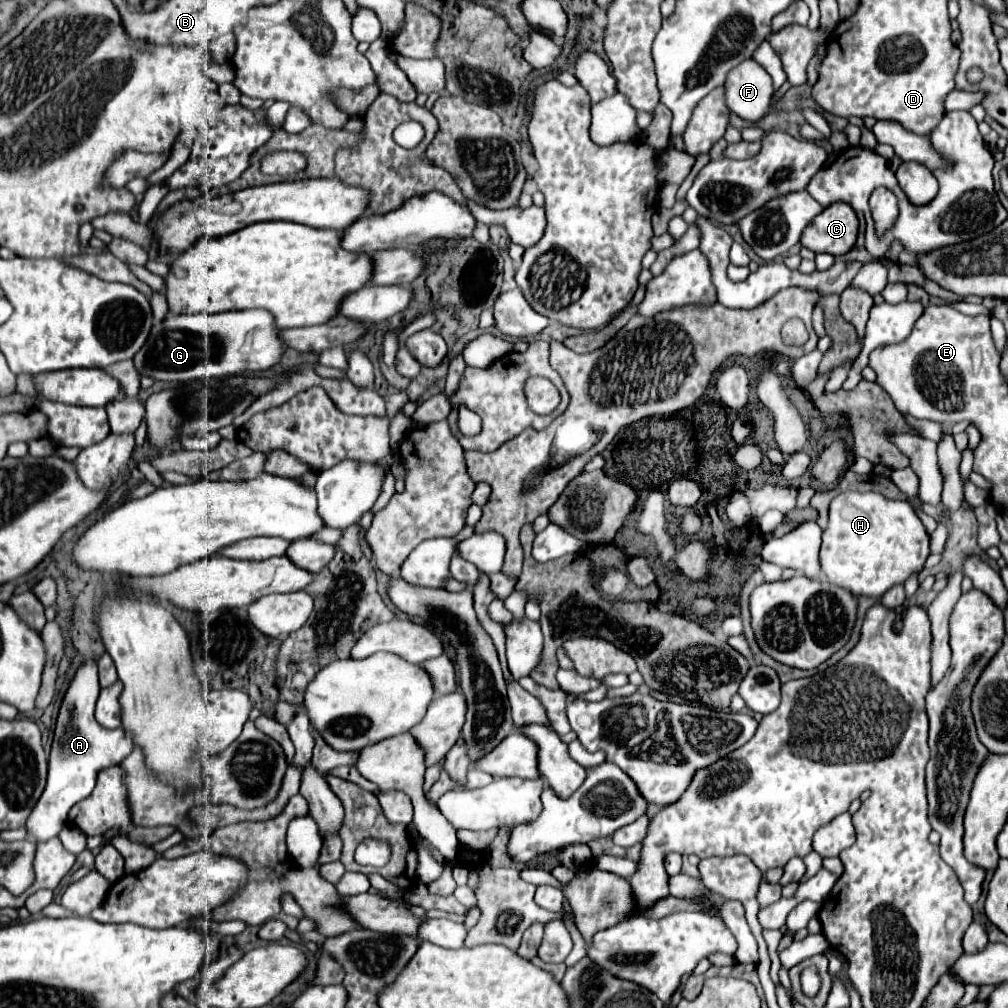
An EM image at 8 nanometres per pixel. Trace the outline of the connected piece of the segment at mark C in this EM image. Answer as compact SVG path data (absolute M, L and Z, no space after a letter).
M837 201L825 207L811 225L803 231L801 245L815 253L831 253L843 255L847 253L855 241L859 231L859 219L851 205Z

